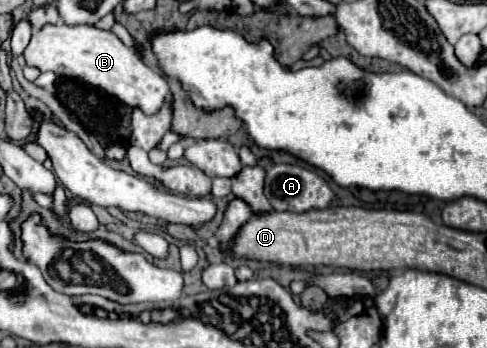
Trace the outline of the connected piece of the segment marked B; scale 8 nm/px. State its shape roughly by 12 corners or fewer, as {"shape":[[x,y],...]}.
{"shape":[[45,24],[27,66],[155,114],[169,84],[113,32]]}

